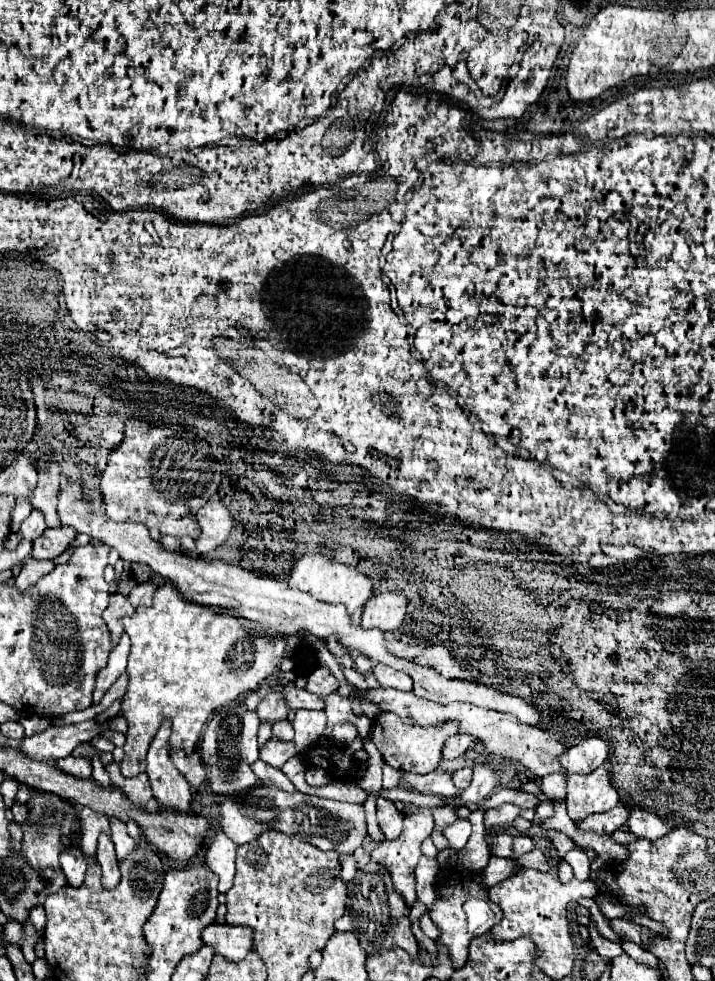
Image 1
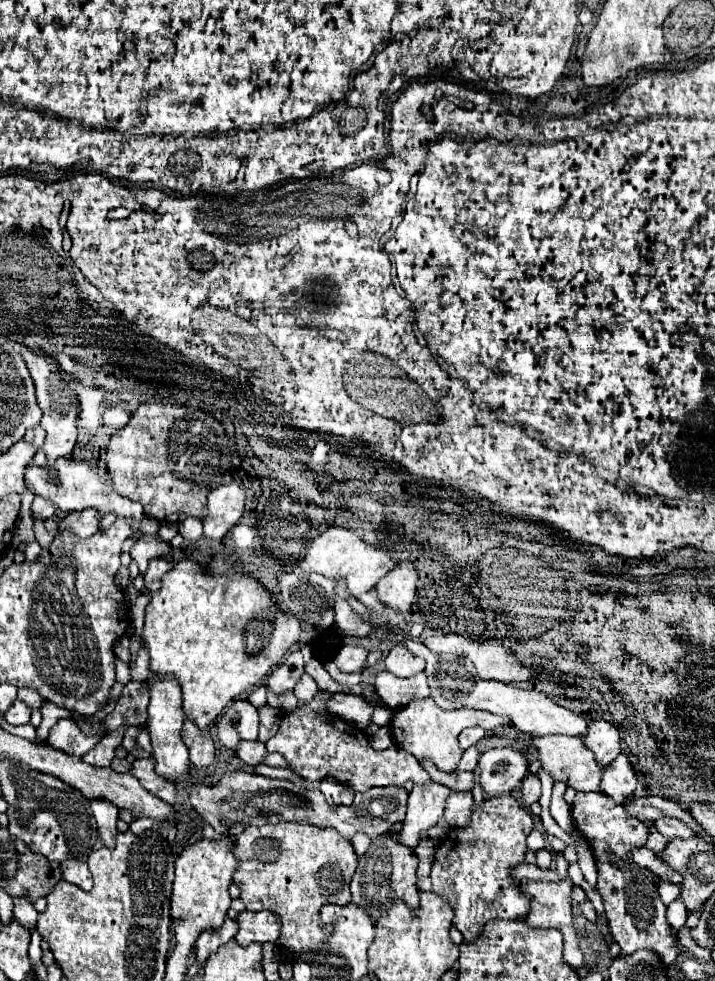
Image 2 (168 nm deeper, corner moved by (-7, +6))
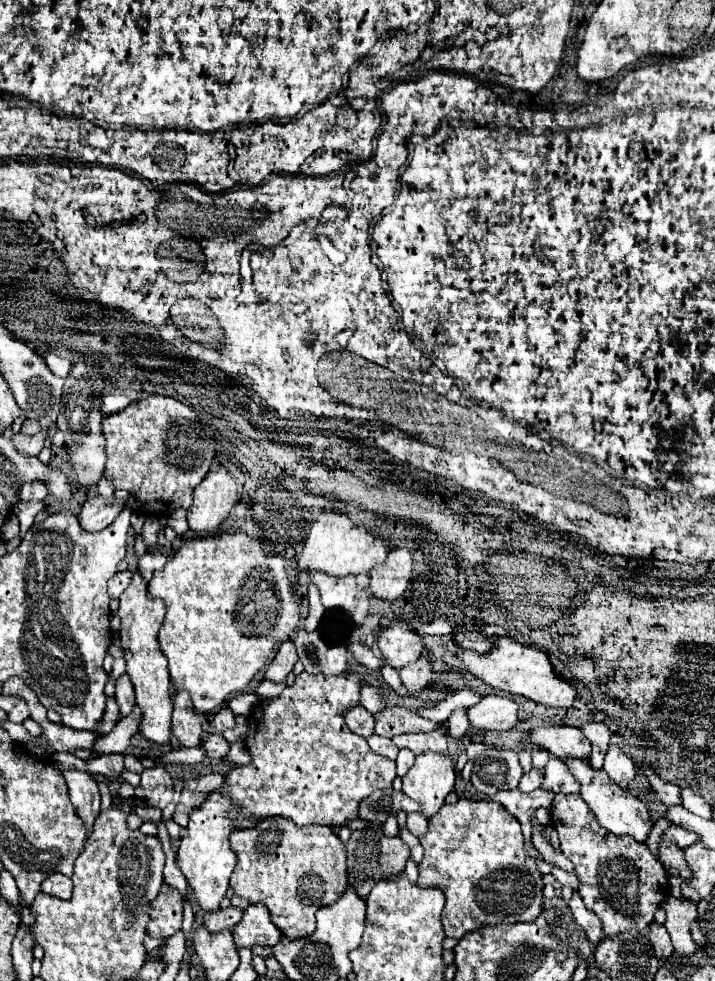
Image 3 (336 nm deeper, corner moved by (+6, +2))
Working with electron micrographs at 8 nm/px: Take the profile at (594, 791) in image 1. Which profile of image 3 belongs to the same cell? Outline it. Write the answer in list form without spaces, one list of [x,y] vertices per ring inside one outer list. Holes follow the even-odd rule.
[[[610,745],[604,759],[604,771],[614,783],[626,787],[636,777],[636,763],[628,753],[624,753],[624,749],[620,749],[618,745]]]

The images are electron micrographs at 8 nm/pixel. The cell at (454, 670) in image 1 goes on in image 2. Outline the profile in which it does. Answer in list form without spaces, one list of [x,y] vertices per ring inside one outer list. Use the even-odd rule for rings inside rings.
[[[437,633],[437,635],[427,635],[423,645],[435,653],[453,653],[453,655],[469,659],[475,665],[477,675],[481,679],[493,679],[493,681],[503,681],[503,683],[519,683],[519,681],[527,681],[535,675],[533,669],[527,669],[519,663],[519,659],[515,657],[515,651],[511,647],[501,645],[501,641],[497,641],[497,639],[473,641],[473,639],[467,639],[467,637],[457,635],[457,633]]]

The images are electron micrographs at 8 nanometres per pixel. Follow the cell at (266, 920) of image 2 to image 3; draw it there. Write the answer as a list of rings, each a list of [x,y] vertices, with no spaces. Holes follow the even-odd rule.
[[[250,905],[232,933],[238,947],[274,947],[282,939],[280,929],[272,925],[272,919],[268,917],[268,909],[264,909],[264,905]]]

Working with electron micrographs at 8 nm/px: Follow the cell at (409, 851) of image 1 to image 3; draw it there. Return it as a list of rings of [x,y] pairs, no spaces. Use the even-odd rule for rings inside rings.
[[[444,753],[416,755],[414,765],[402,777],[402,791],[422,805],[422,815],[432,817],[454,789],[454,761]]]

